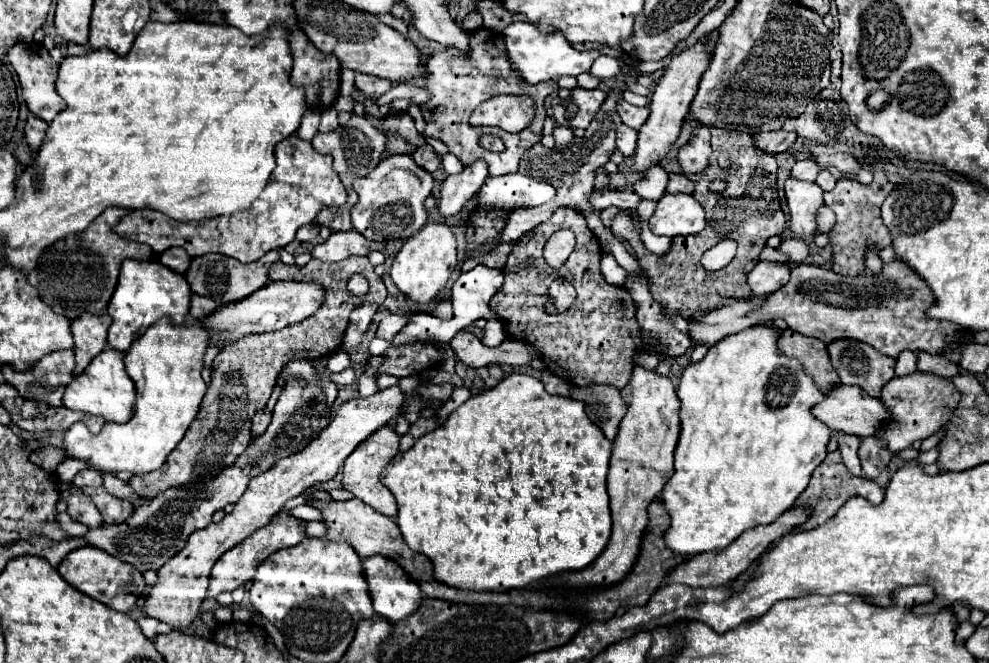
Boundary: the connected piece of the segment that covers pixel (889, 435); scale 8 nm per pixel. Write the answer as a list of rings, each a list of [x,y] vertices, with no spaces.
[[[915,371],[911,375],[903,377],[893,377],[889,385],[883,387],[881,391],[881,401],[883,405],[893,413],[893,425],[887,423],[879,431],[879,439],[883,439],[889,445],[889,451],[899,453],[907,447],[911,447],[913,441],[923,441],[929,435],[937,433],[947,421],[951,419],[953,409],[959,405],[961,393],[955,389],[951,379],[937,377],[935,373],[921,373]]]

